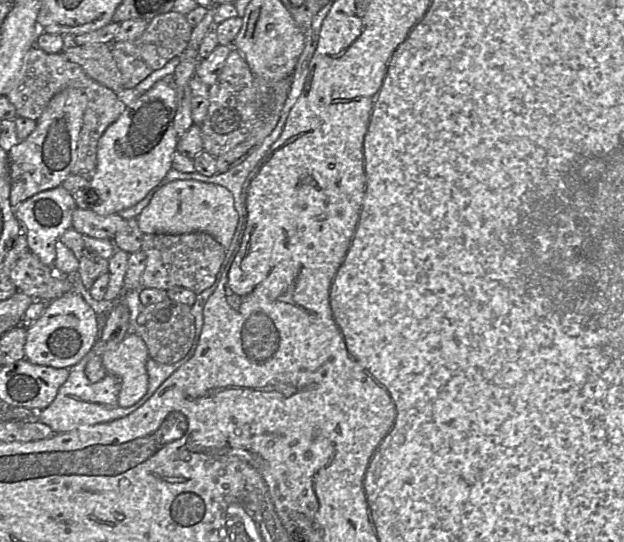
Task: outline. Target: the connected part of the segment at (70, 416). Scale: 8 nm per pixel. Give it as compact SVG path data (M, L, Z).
M89 352L79 363L70 368L70 375L68 379L59 388L52 403L42 411L37 412L37 421L49 426L54 433L65 433L79 427L107 423L127 416L146 402L154 394L157 388L174 371L186 362L186 360L182 359L177 363L164 365L158 364L149 357L146 364L148 373L148 389L146 394L136 404L129 407L121 407L118 404L120 380L116 376L106 373L101 380L91 382L85 374L85 367L88 360Z

